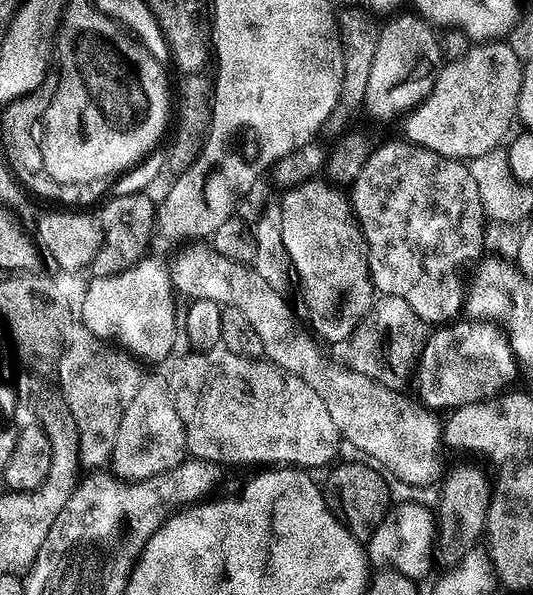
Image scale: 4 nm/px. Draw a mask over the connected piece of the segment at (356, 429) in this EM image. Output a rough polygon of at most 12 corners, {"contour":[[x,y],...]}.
{"contour":[[209,243],[174,290],[247,315],[264,356],[323,399],[342,440],[390,478],[440,480],[438,414],[331,365],[286,294]]}

